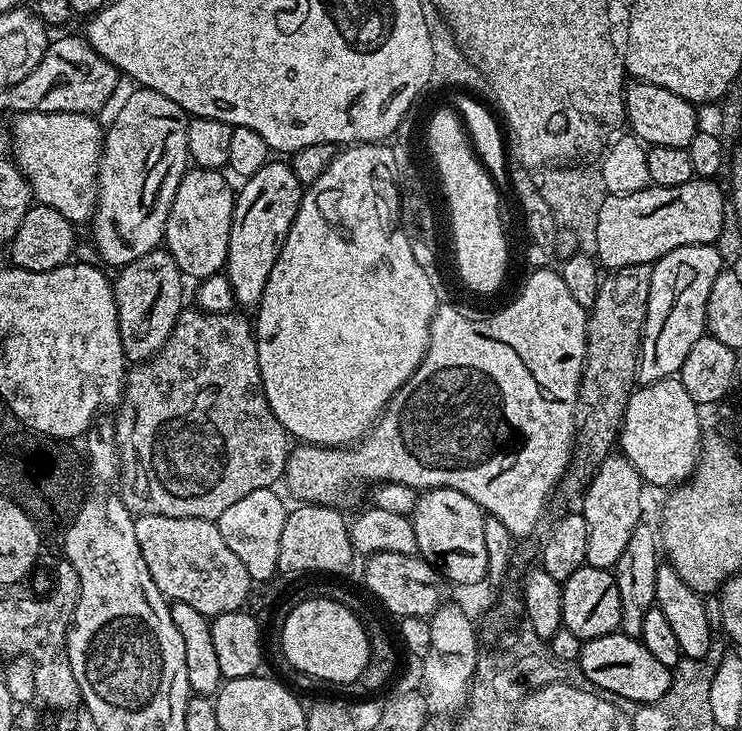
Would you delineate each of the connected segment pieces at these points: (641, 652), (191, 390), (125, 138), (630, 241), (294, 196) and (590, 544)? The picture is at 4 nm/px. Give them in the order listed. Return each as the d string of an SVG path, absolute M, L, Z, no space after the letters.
M615 631L602 638L585 640L580 645L578 661L585 680L589 680L596 688L618 694L630 702L653 704L670 690L673 669L662 666L640 639L628 636L625 632Z
M188 306L183 309L173 326L168 341L161 346L160 351L151 360L137 363L129 367L124 382L124 394L120 398L118 411L115 413L116 441L120 455L120 475L118 477L118 495L123 504L136 516L165 516L166 518L202 518L215 522L234 502L246 498L253 490L272 488L276 483L284 480L284 471L290 451L290 437L288 432L274 418L268 405L268 399L262 386L262 374L258 370L258 346L253 325L244 316L236 316L235 311L214 314L202 312L195 307Z
M137 87L135 91L125 98L124 105L117 110L116 117L112 120L112 125L107 125L104 148L100 151L96 211L92 213L90 227L92 240L96 243L101 258L105 260L105 265L126 265L163 245L166 218L170 214L174 194L178 194L178 186L190 167L186 146L186 130L190 119L188 113L180 109L178 102L170 102L166 94L158 94L142 87Z
M694 178L682 186L658 188L649 186L634 194L613 196L603 200L592 240L596 242L599 265L607 271L634 266L653 265L670 250L695 244L716 244L726 224L726 192L712 178Z
M270 162L241 184L244 185L238 188L234 196L236 205L230 226L226 275L237 305L241 309L252 310L259 305L262 290L266 290L266 278L270 278L270 270L274 270L274 262L278 262L286 234L290 234L290 226L298 214L302 185L288 162Z
M610 454L596 467L592 479L583 489L584 508L582 515L586 518L586 558L589 568L615 569L622 550L630 542L630 534L642 523L640 516L640 499L644 496L646 485L641 480L638 470L623 454Z

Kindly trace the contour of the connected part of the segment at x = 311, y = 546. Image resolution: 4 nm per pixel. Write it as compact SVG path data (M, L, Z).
M301 503L299 506L300 508L292 508L289 511L288 517L286 518L286 526L282 526L282 543L278 545L278 569L281 573L283 572L329 572L332 576L340 576L343 572L348 572L352 568L352 563L355 560L358 560L358 554L354 550L354 546L352 545L352 539L350 538L350 524L349 521L346 519L344 521L344 516L339 507L336 506L329 506L327 504L306 504Z

